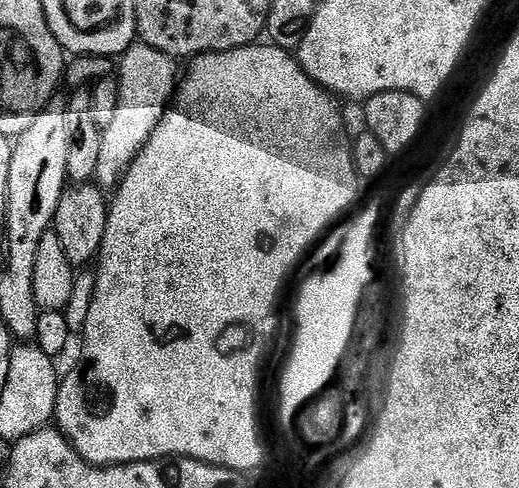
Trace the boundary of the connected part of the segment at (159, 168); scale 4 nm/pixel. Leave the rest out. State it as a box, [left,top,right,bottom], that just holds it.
[54,42,360,472]

